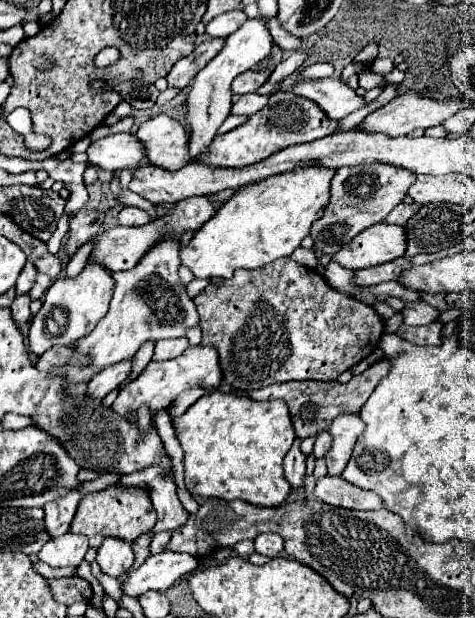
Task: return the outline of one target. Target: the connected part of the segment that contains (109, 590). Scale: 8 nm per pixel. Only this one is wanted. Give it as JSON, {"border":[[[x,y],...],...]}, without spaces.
{"border":[[[95,561],[91,563],[91,573],[101,583],[101,587],[105,589],[105,593],[111,595],[115,601],[119,601],[119,597],[121,597],[121,585],[119,585],[119,581],[113,579],[113,577],[109,577],[109,575],[105,575],[103,571],[99,571],[99,567],[97,567]]]}

